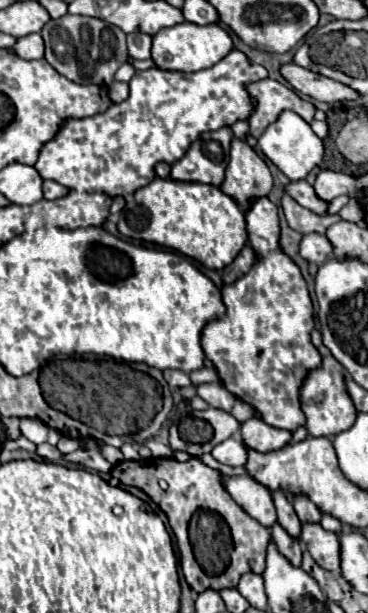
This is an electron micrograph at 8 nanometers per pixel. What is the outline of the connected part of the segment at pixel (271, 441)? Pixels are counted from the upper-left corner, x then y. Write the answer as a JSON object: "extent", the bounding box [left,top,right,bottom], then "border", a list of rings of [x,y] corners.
{"extent":[240,417,292,453],"border":[[[258,417],[244,421],[240,427],[240,435],[242,435],[242,441],[246,447],[250,447],[254,451],[264,451],[264,453],[276,451],[276,449],[280,449],[292,441],[290,431],[274,429]]]}

